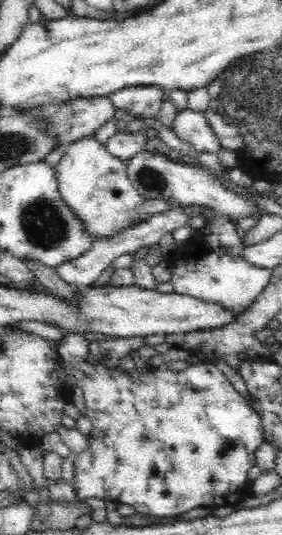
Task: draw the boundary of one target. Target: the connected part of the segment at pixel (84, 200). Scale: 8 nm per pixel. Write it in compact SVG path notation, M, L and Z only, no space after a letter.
M95 135L69 143L59 164L53 169L61 200L78 220L82 232L94 242L113 238L157 214L183 208L181 203L171 199L147 197L139 193L127 176L126 162L115 158Z

